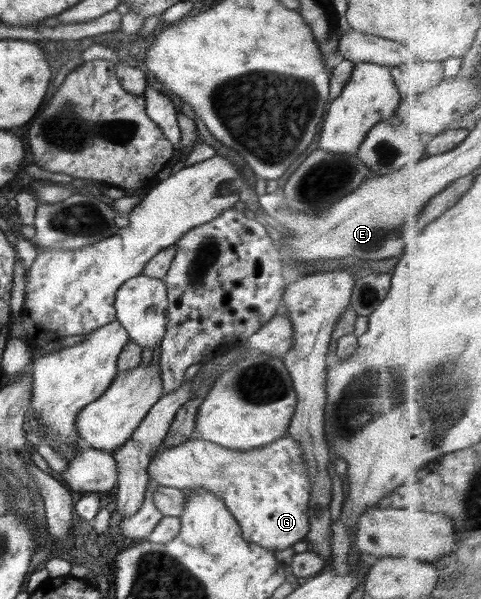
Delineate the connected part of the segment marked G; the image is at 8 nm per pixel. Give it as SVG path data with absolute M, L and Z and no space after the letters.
M289 435L272 441L262 448L241 451L221 447L211 441L198 437L187 438L179 445L167 448L157 453L147 467L149 480L155 480L160 486L169 486L177 489L207 489L223 501L227 510L237 521L242 530L242 537L253 545L267 550L286 550L295 543L303 541L308 533L309 498L311 498L311 477L307 465L303 461L301 447Z

